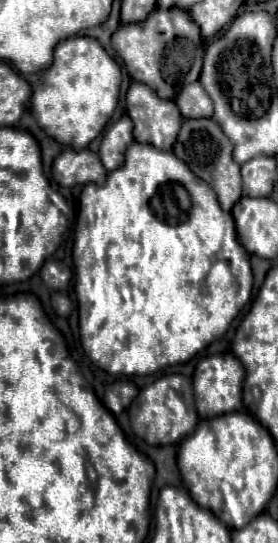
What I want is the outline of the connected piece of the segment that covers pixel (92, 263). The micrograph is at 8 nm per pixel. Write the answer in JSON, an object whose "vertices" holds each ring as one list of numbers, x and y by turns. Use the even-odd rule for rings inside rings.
{"vertices":[[133,142,129,146,129,150,125,152,125,164,119,166,117,170,107,174,107,180,103,184,87,184,81,192,81,208,79,208,79,218,77,218,77,226,75,226,75,246,73,246,73,264,75,264,75,296,77,296,77,306,79,306,79,334,81,334,81,344,83,350,87,352,87,356,91,358,91,362,95,366,99,366,101,370,109,372,109,374,153,374,165,366,173,366,173,364,183,364,189,362,197,352,201,352,203,348,207,348,215,338,223,336,231,322,239,316,239,312,243,310,243,306,249,302,251,298,251,286,253,286,253,274,251,274,251,266,249,266,249,254,247,250,239,244,237,240,237,230,235,230,235,222,231,214,225,214,217,202,215,192,211,190,211,186,207,186,205,182,201,182,201,178,197,178,189,166,185,166,185,162,181,162,173,152,165,152,165,150,157,150,155,146,149,144,141,144,141,142],[162,184,182,184,189,192,191,197,191,210,189,210,189,218,187,222,181,224,167,224,165,220,159,220,151,206,149,206,149,198,155,194,155,190]]}

